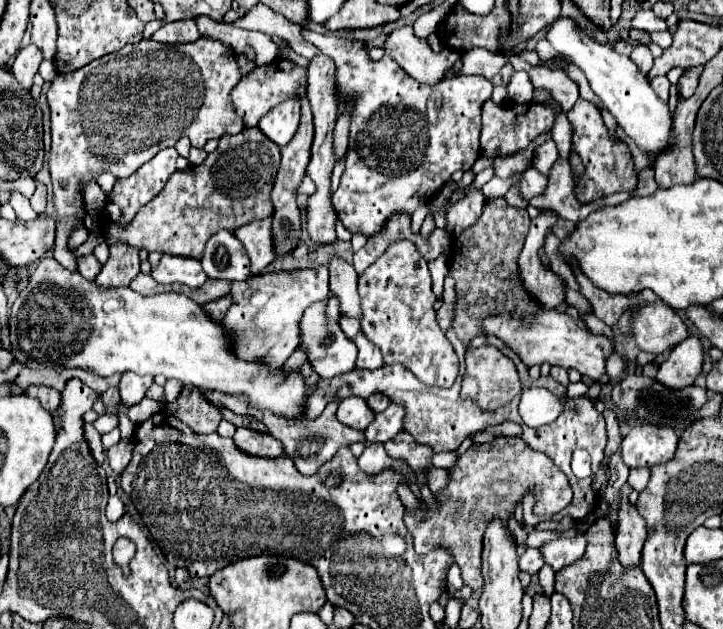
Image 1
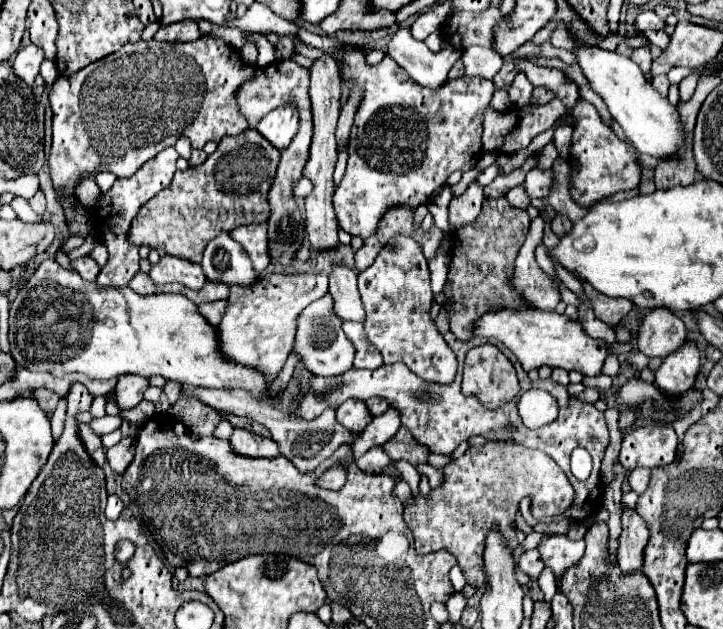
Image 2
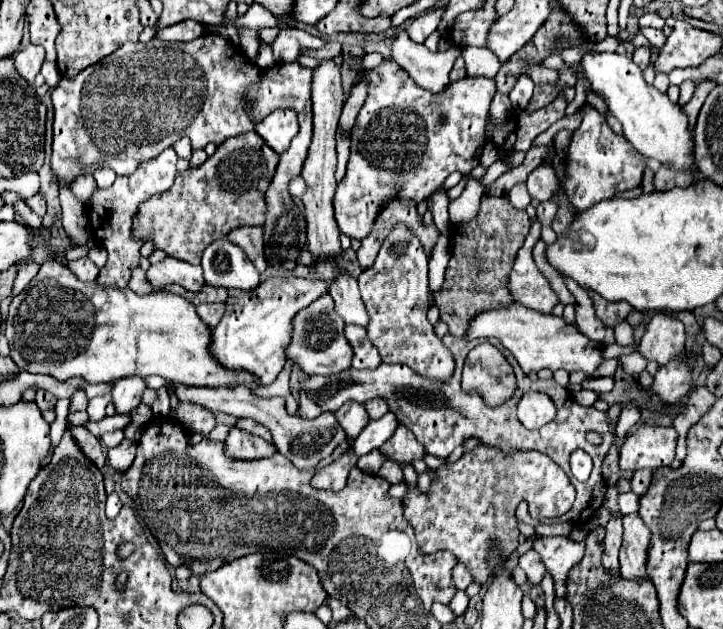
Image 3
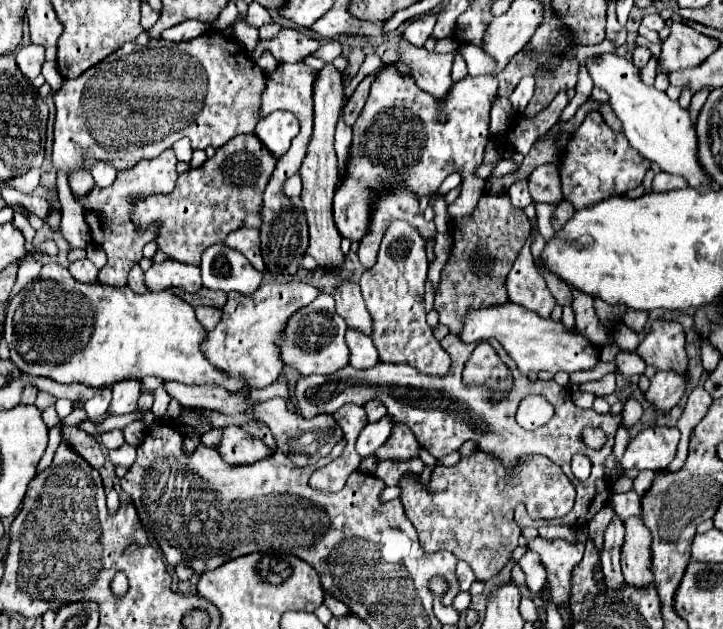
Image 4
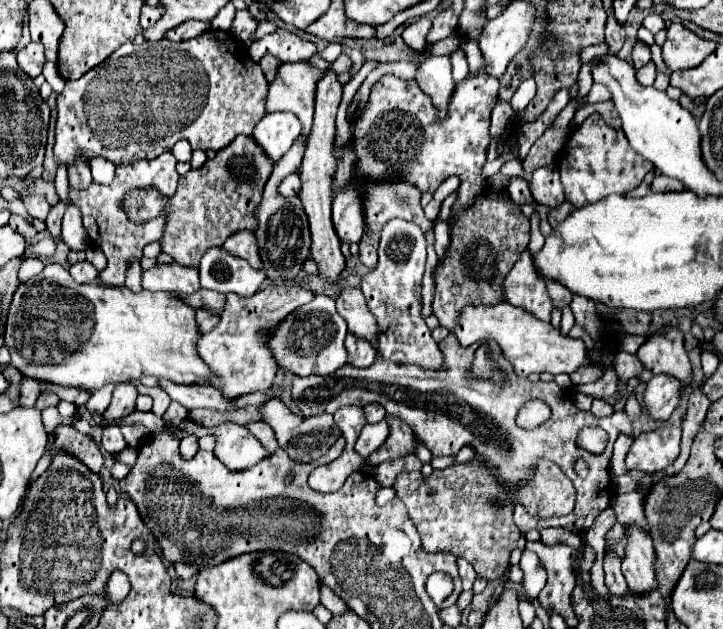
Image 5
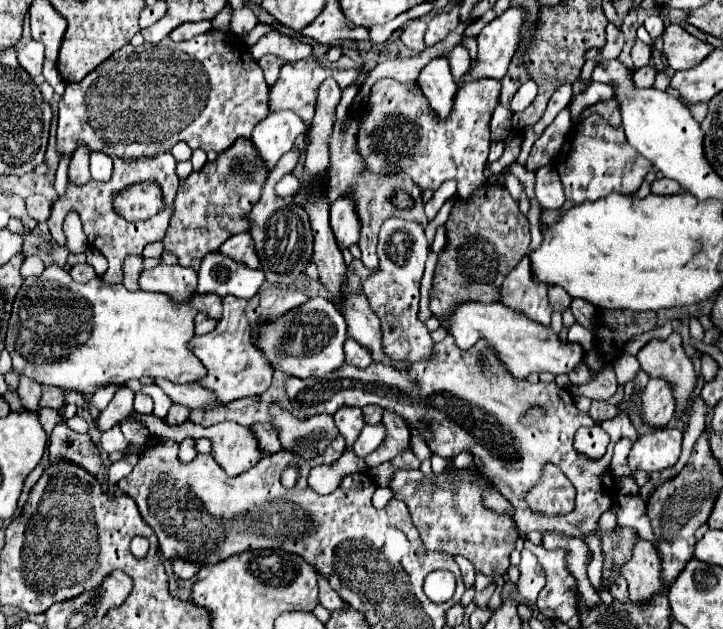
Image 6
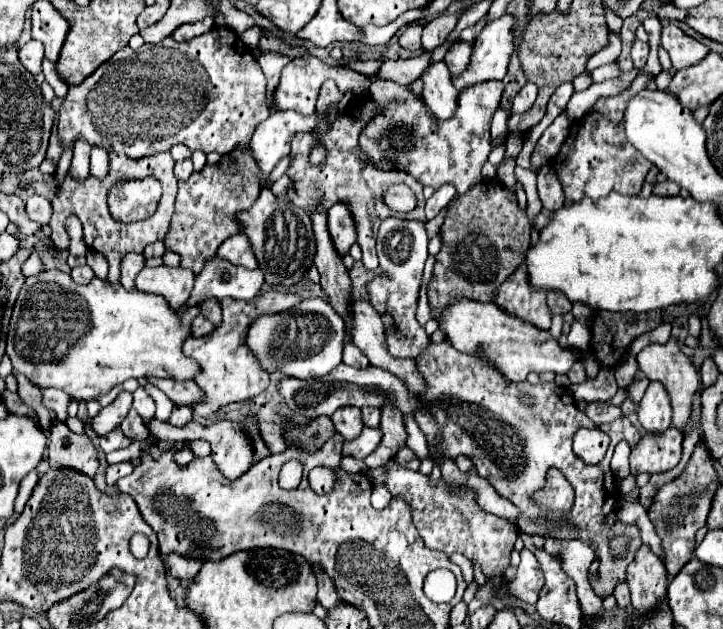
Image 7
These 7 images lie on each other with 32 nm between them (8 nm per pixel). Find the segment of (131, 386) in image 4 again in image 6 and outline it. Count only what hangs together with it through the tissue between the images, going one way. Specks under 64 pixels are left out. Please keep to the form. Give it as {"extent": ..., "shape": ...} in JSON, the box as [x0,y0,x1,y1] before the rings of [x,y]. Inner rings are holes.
{"extent":[98,386,134,430],"shape":[[[120,386],[112,398],[112,402],[108,404],[106,410],[100,412],[100,418],[98,418],[98,428],[100,430],[108,430],[112,428],[114,424],[120,424],[124,418],[130,416],[132,412],[132,404],[134,404],[134,390],[126,388],[126,386]]]}

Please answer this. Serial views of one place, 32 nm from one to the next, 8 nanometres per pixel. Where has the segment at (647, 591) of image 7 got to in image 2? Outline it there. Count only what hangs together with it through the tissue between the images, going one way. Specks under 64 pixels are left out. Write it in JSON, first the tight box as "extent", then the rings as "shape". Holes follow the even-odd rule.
{"extent":[618,510,648,572],"shape":[[[622,510],[622,534],[618,538],[618,564],[624,572],[642,568],[644,544],[648,542],[646,522],[636,510]]]}

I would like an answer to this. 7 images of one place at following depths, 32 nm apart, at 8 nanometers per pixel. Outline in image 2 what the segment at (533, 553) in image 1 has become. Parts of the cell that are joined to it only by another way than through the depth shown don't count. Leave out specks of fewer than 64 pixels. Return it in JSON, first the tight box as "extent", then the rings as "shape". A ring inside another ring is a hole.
{"extent":[518,550,544,578],"shape":[[[526,550],[526,552],[520,556],[518,566],[520,566],[530,578],[538,578],[538,574],[540,574],[542,568],[544,568],[544,562],[542,562],[542,558],[540,558],[540,552],[536,552],[536,550]]]}

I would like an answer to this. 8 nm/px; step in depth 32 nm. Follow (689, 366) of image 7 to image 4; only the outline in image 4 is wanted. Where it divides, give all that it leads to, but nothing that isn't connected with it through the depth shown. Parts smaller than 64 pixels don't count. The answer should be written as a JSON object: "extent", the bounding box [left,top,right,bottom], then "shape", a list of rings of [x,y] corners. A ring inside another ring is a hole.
{"extent":[636,320,688,372],"shape":[[[654,320],[636,352],[646,360],[646,364],[654,364],[656,370],[674,368],[678,372],[686,372],[688,368],[684,330],[682,324],[674,320]]]}

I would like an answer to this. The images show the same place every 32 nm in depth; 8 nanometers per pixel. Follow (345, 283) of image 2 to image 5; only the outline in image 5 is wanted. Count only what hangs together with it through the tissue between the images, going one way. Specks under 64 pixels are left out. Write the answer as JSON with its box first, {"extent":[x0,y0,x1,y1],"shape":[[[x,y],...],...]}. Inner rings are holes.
{"extent":[336,288,376,344],"shape":[[[344,288],[336,296],[336,310],[348,322],[348,332],[358,332],[360,338],[376,344],[376,320],[370,314],[360,288]]]}

